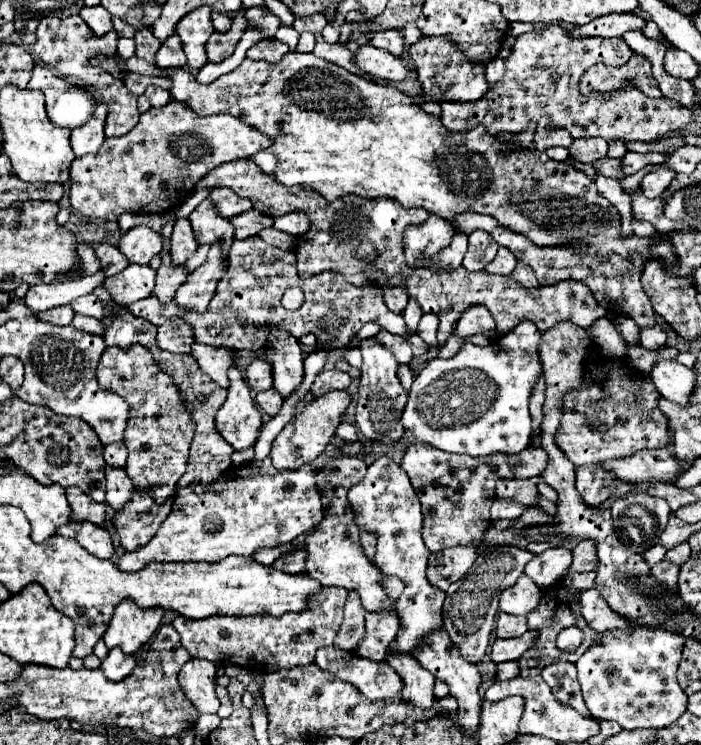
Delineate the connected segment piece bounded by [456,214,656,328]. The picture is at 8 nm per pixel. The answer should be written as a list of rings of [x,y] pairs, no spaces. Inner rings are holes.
[[[482,214],[460,216],[456,220],[456,230],[464,234],[470,234],[474,230],[486,230],[500,246],[506,246],[520,262],[528,264],[534,270],[540,284],[558,284],[560,280],[580,280],[592,290],[598,304],[602,304],[608,312],[624,312],[640,328],[648,328],[656,324],[652,304],[640,284],[642,270],[632,262],[622,260],[620,256],[610,256],[610,260],[602,262],[602,260],[594,260],[594,256],[576,256],[576,252],[570,252],[570,248],[534,248],[534,244],[530,244],[530,240],[526,240],[524,236],[518,236],[518,232],[506,232],[506,228],[502,228],[496,220]]]

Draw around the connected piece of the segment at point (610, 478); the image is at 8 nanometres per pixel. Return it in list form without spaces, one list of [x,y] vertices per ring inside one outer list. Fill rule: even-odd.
[[[600,464],[580,466],[576,470],[576,490],[580,492],[584,504],[590,508],[600,508],[604,502],[622,498],[630,494],[636,484],[618,480],[612,472],[600,468]]]

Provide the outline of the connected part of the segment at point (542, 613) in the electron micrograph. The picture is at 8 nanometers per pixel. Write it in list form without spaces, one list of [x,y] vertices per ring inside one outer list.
[[[566,570],[566,572],[562,574],[562,578],[560,578],[552,588],[542,590],[542,600],[540,600],[540,604],[534,608],[534,612],[528,614],[528,626],[530,626],[530,630],[536,630],[536,632],[538,632],[538,638],[536,638],[534,646],[532,646],[532,648],[520,658],[520,662],[518,662],[518,666],[520,666],[520,676],[528,676],[526,658],[534,656],[536,652],[538,652],[542,658],[568,660],[568,662],[576,662],[576,660],[584,654],[584,650],[586,650],[588,644],[582,644],[574,654],[564,654],[564,652],[560,652],[560,650],[556,648],[554,640],[556,640],[558,632],[564,630],[564,628],[568,628],[568,626],[578,626],[580,630],[584,630],[584,634],[586,634],[584,642],[590,642],[592,646],[598,642],[600,636],[598,636],[592,628],[588,628],[588,624],[586,624],[586,620],[584,620],[584,616],[582,616],[582,612],[580,612],[580,594],[582,594],[584,590],[588,590],[588,588],[594,586],[594,578],[596,578],[596,572],[574,572],[574,570]]]

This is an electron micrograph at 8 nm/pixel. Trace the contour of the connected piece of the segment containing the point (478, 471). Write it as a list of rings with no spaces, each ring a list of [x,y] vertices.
[[[410,444],[400,466],[408,474],[424,514],[422,538],[430,552],[440,552],[450,546],[480,546],[486,528],[490,526],[490,506],[494,486],[500,478],[534,478],[548,466],[548,454],[542,448],[526,448],[518,456],[486,456],[472,458],[466,454],[448,454],[428,444]]]

